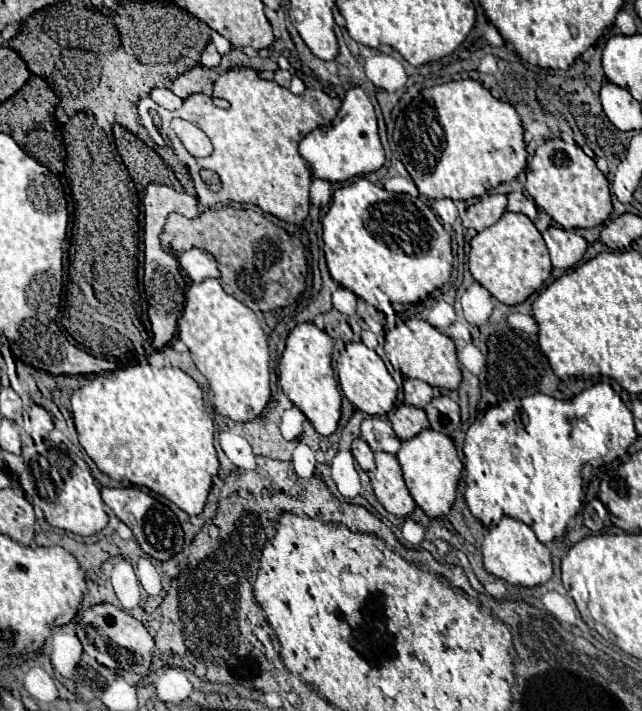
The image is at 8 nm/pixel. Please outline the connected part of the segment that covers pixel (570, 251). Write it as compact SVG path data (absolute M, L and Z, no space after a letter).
M550 226L542 236L544 236L544 242L550 250L550 258L552 258L554 268L576 266L588 248L588 242L582 236L578 236L574 230Z

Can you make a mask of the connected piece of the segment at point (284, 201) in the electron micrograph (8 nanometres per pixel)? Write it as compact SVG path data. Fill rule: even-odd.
M252 68L228 70L228 74L222 74L214 82L214 96L232 102L230 110L216 108L212 104L212 98L206 94L192 94L184 100L184 106L174 112L160 108L150 96L146 96L138 102L138 114L148 136L158 146L166 146L148 110L158 112L158 116L162 118L162 130L166 132L176 158L188 168L192 184L198 194L198 202L202 206L208 208L232 200L240 204L254 204L288 224L302 224L308 218L308 206L310 206L308 190L312 184L312 176L310 176L310 166L298 154L298 142L312 128L320 124L328 126L328 122L332 122L336 110L340 108L340 100L330 98L328 94L318 90L304 90L304 94L292 94L288 88L278 86L274 80L272 82L260 80L258 72ZM172 118L184 118L194 126L198 126L202 132L206 132L210 142L214 144L212 154L208 158L190 156L170 128ZM202 168L210 168L220 176L222 180L220 192L212 192L202 182L200 178Z

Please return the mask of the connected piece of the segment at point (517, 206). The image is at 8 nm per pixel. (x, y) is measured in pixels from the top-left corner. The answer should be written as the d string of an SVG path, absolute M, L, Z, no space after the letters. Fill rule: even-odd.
M510 192L508 194L508 212L522 212L528 218L536 218L536 204L530 196L522 192Z

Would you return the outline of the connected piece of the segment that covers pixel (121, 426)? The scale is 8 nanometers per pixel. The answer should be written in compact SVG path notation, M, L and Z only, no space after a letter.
M148 362L124 370L94 376L77 375L78 386L70 397L72 418L80 446L94 460L98 470L118 482L146 486L168 498L190 516L202 512L212 478L218 474L218 458L214 450L214 422L204 408L200 386L180 368L152 368Z

